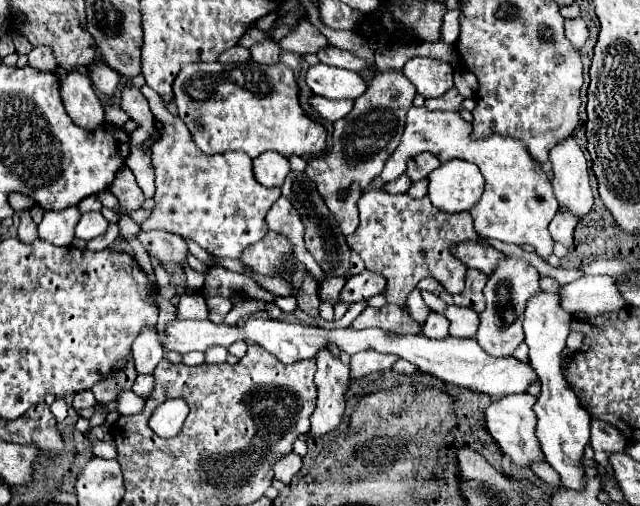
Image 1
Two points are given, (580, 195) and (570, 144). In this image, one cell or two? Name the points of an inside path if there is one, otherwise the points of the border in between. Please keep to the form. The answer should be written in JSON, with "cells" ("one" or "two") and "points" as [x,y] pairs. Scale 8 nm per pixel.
{"cells":"one","points":[[584,188]]}

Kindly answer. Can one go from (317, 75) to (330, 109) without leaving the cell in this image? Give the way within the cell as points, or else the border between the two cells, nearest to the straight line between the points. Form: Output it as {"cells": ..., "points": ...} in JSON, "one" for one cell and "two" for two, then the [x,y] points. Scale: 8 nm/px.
{"cells":"two","points":[[314,95],[323,96],[325,99],[330,100],[348,99],[354,101]]}

